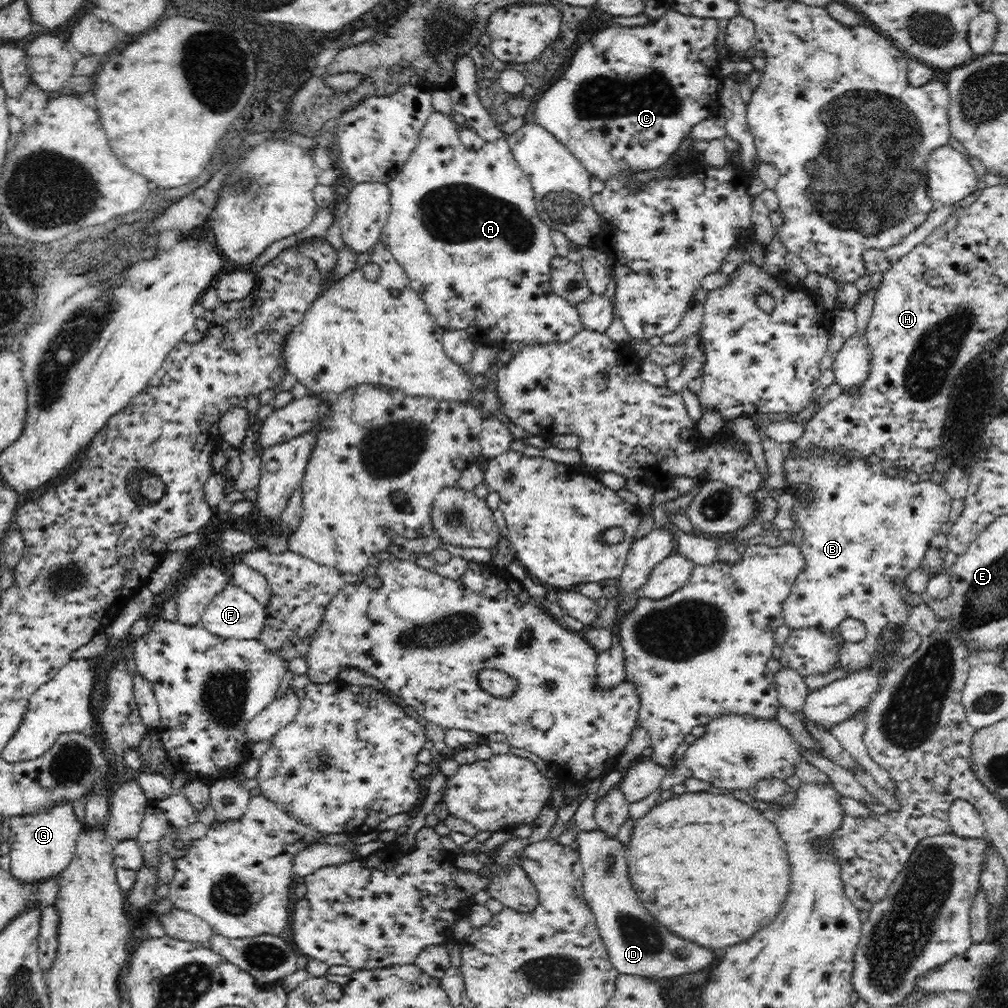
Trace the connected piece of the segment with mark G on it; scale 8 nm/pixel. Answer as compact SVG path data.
M62 800L62 802L56 802L56 804L48 806L46 810L36 812L36 814L8 817L10 832L8 832L6 840L10 848L9 872L12 876L16 877L20 883L39 885L44 881L49 881L50 879L61 876L68 869L68 866L70 866L75 855L78 837L84 830L83 821L80 820L74 812L73 802L74 800Z

